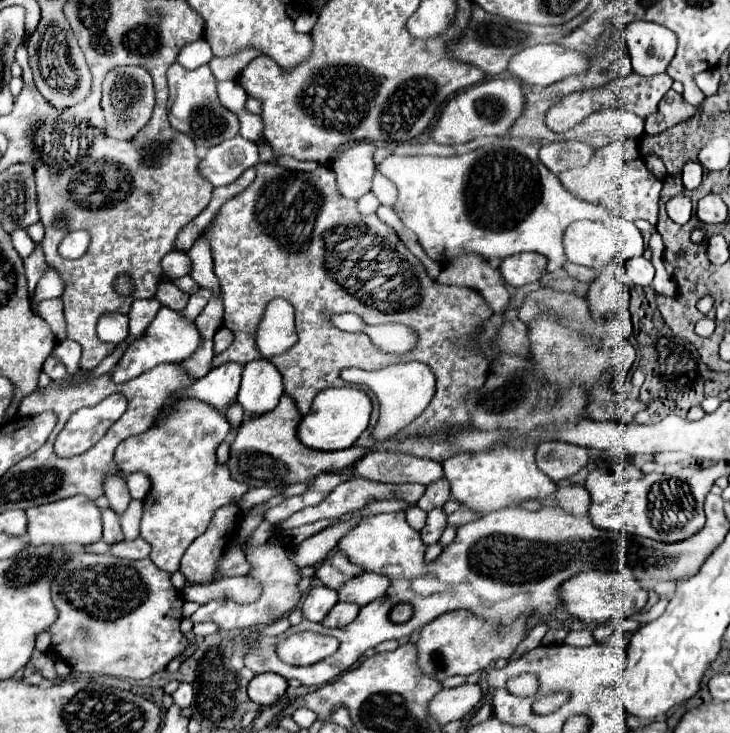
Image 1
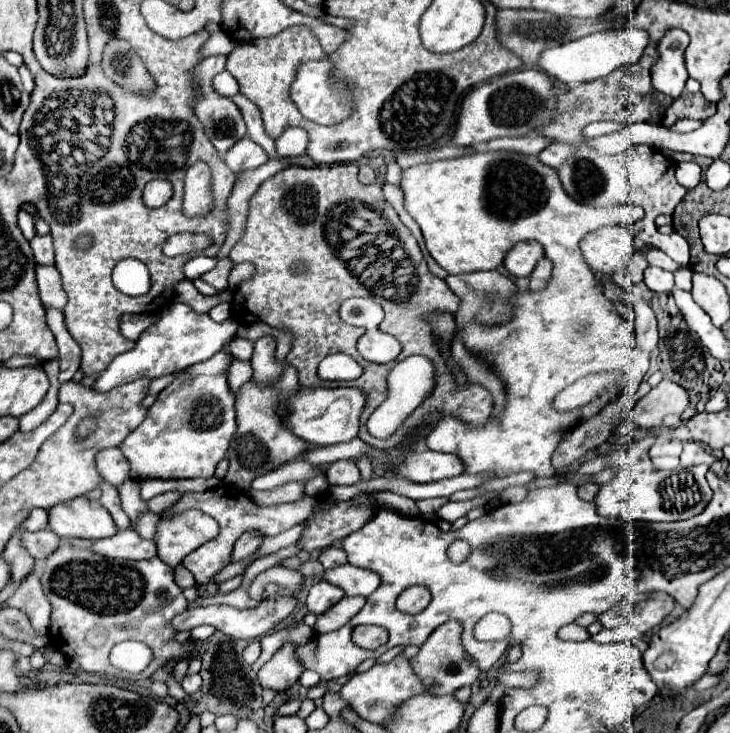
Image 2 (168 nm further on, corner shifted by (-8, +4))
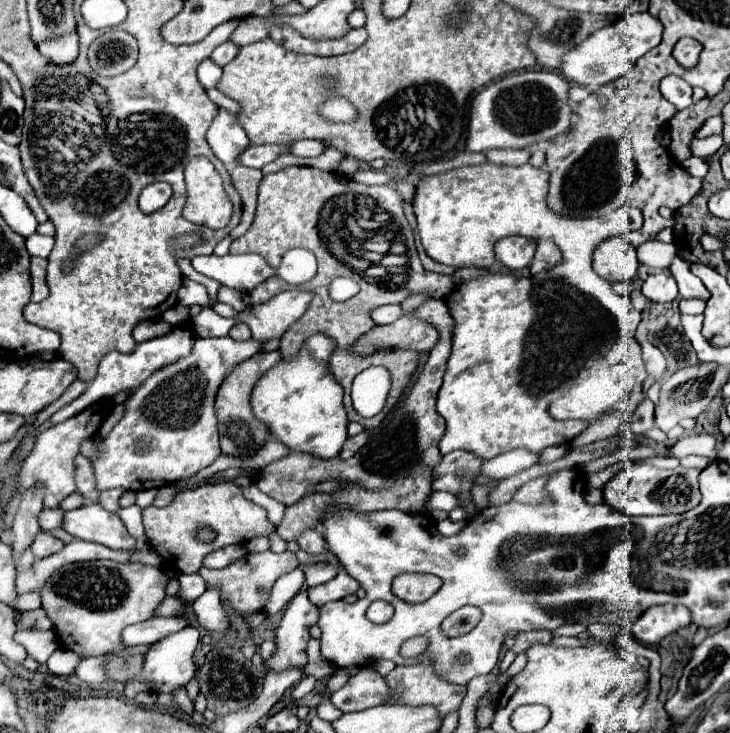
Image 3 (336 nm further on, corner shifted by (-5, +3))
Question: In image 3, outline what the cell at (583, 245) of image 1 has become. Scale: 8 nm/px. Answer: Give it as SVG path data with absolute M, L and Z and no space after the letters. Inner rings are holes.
M615 236L601 242L593 254L593 270L607 282L633 282L637 276L639 260L635 246L625 238Z

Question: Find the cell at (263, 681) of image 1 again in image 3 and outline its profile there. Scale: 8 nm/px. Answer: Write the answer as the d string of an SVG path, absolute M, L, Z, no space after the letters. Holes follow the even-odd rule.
M301 590L287 606L281 624L277 628L277 652L267 660L273 672L281 672L289 666L303 668L307 664L305 646L311 640L309 628L319 620L319 608L307 598L307 590Z

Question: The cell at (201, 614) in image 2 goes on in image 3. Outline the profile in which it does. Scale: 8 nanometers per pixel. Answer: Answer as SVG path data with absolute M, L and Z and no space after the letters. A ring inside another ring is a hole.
M149 618L139 624L131 624L121 632L121 640L125 646L137 646L137 644L153 644L181 628L185 628L189 622L185 618Z

